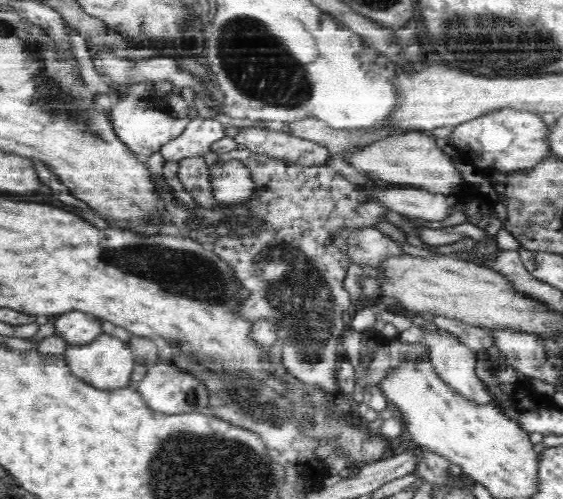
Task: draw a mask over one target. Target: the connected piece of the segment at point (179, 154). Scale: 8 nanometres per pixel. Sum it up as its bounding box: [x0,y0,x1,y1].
[160,117,225,162]

